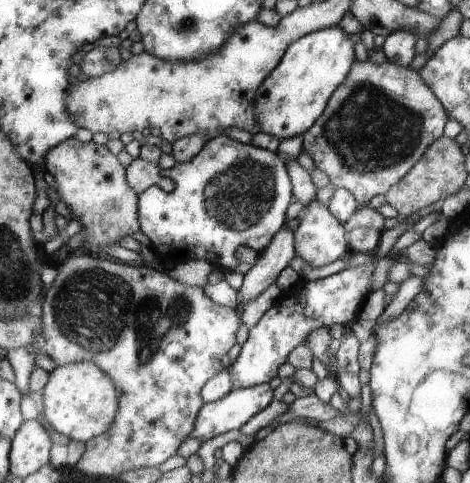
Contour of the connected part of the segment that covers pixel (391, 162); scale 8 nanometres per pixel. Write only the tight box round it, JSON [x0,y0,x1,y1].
[302,59,448,206]

